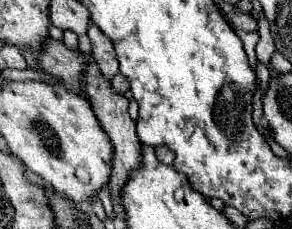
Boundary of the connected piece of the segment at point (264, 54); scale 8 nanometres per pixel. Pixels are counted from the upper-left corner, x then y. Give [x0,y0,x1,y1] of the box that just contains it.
[256,16,274,66]

